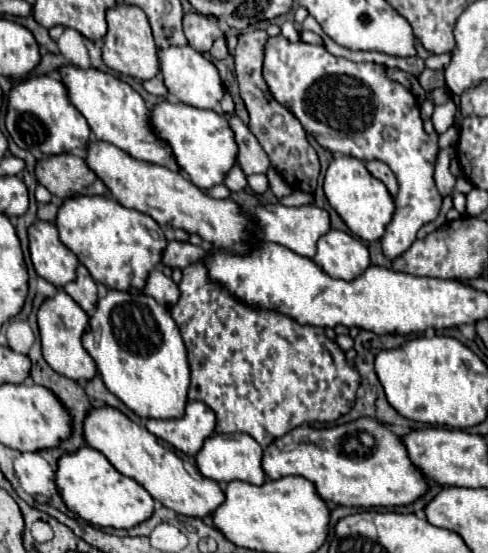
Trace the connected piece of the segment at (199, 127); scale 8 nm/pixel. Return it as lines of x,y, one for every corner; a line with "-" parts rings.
165,100
151,112
151,124
157,136
171,144
177,164
201,190
209,190
215,184
223,184
227,172
237,162
239,148
225,114
217,114
213,110
199,110
183,102

